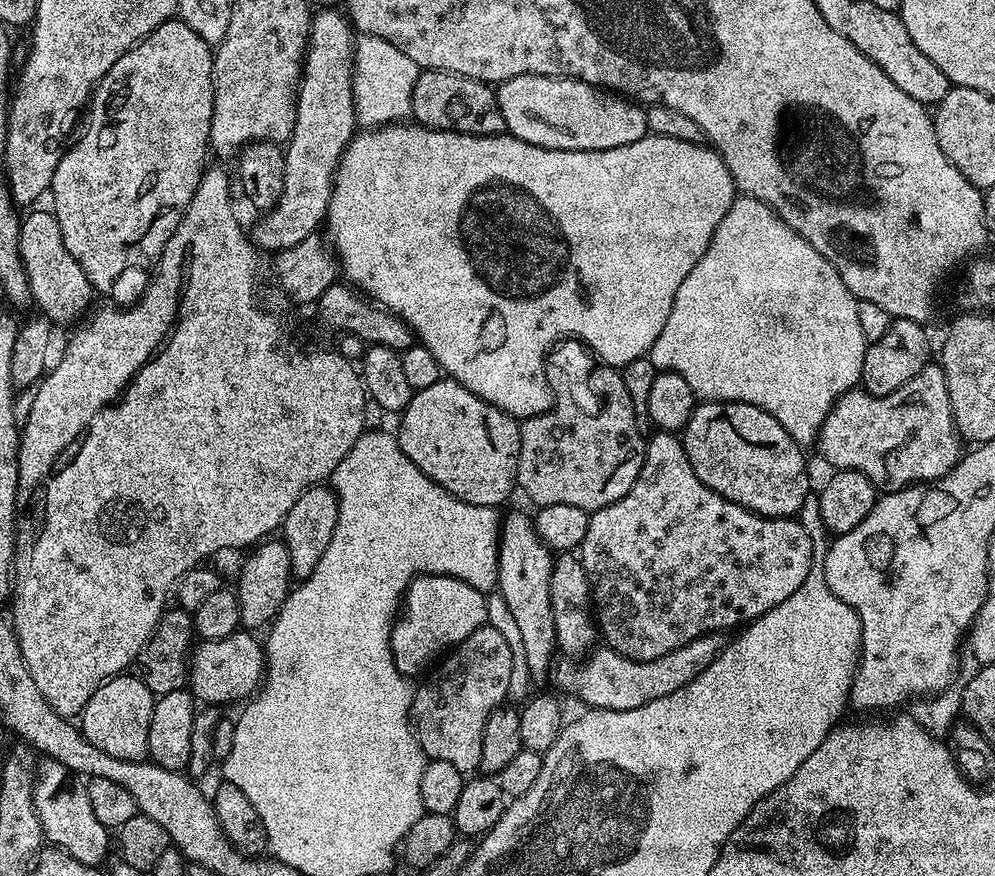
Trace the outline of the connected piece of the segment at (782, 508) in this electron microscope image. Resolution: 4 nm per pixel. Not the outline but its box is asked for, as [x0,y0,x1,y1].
[682,400,810,518]

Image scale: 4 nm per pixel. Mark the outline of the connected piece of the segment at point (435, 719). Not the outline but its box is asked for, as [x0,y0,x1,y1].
[410,623,512,774]

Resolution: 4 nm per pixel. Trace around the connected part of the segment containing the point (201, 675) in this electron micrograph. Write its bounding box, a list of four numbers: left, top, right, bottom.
[190,630,266,706]

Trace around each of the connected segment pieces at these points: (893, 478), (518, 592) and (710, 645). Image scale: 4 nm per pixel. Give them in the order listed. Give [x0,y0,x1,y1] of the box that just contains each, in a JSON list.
[[818,362,962,493],[498,512,558,685],[554,632,728,710]]

